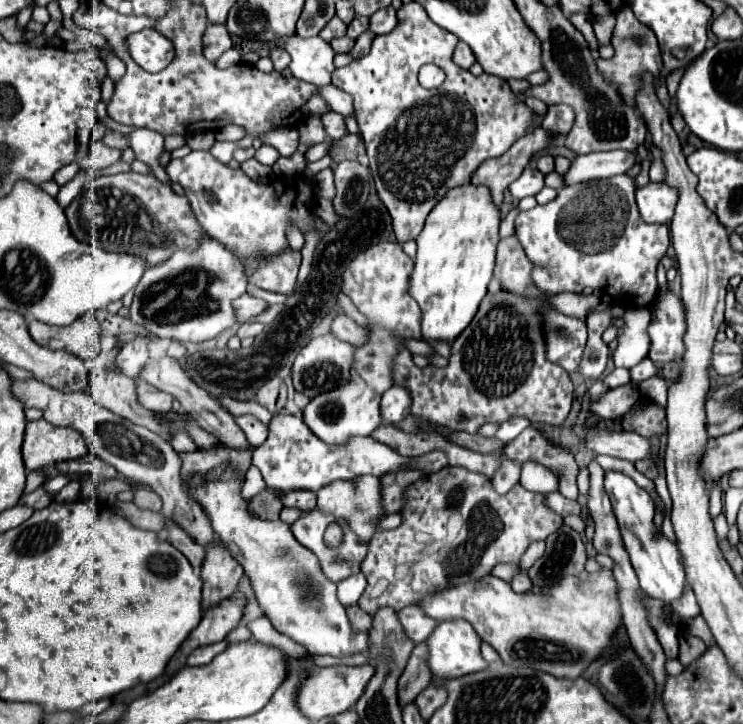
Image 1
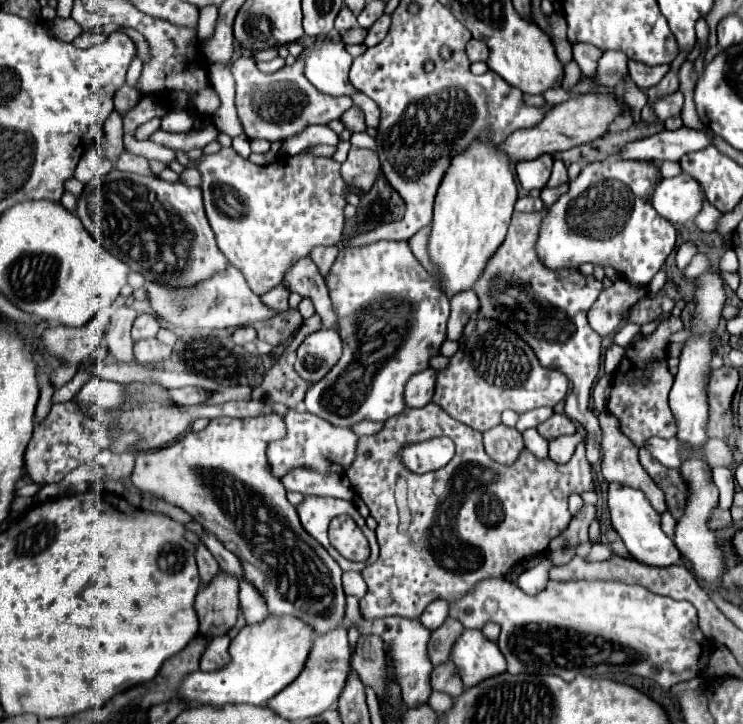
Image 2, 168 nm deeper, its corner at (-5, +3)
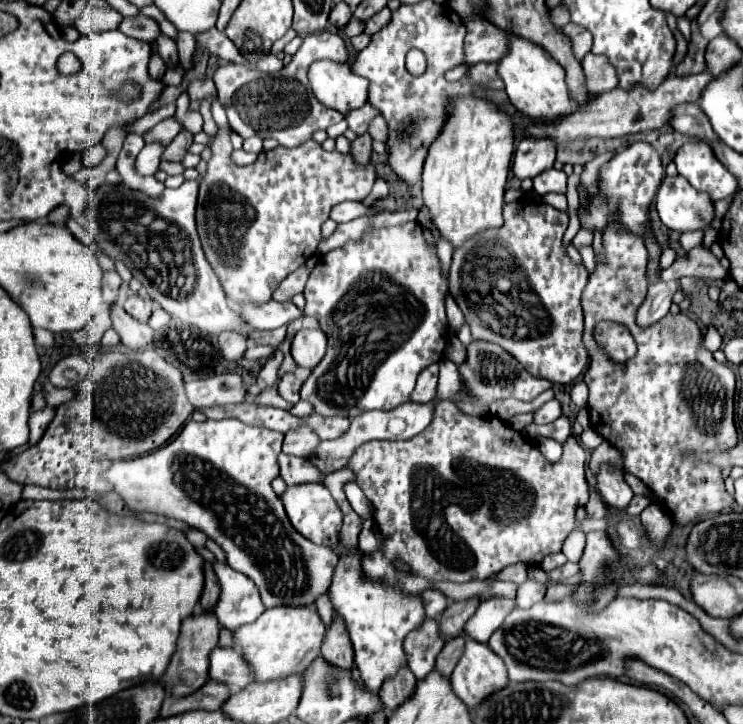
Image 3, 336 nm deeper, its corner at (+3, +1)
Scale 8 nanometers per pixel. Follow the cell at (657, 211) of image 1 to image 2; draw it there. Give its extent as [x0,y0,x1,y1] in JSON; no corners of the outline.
[653,172,703,226]

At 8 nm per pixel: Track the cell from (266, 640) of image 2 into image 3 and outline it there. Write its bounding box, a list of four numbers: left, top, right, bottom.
[233,606,325,682]

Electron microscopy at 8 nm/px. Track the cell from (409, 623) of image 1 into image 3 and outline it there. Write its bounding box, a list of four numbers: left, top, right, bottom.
[421,590,447,620]

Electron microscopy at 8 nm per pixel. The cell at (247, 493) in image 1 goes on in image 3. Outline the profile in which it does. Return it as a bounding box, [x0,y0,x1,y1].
[279,454,325,486]

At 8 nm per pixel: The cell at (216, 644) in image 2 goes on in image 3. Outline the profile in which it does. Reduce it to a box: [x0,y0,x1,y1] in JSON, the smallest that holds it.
[209,646,251,694]

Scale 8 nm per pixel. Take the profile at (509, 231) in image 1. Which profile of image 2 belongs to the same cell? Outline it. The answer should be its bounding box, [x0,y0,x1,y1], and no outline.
[515,196,543,212]

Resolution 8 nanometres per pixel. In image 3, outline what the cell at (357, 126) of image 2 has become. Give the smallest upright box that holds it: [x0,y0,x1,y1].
[345,104,379,136]

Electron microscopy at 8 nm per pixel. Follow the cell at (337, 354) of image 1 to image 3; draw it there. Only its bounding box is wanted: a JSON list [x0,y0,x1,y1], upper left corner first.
[291,328,327,368]

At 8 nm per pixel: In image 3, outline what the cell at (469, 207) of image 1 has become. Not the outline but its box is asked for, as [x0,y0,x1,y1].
[423,98,513,248]

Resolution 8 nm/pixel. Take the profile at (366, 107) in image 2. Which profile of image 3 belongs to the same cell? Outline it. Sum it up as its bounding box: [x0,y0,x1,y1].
[367,116,387,142]

